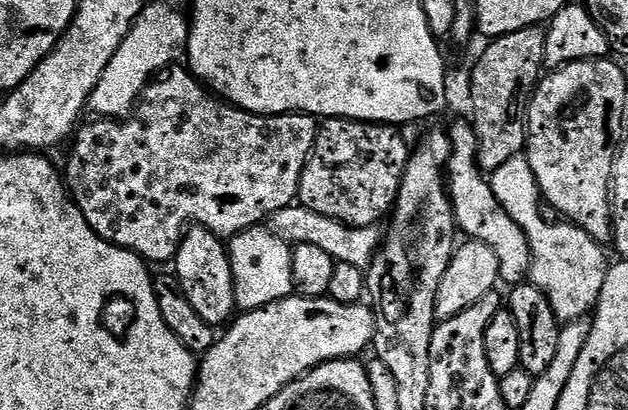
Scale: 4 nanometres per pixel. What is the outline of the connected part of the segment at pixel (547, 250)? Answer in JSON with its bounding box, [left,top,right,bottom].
[489,155,609,324]

